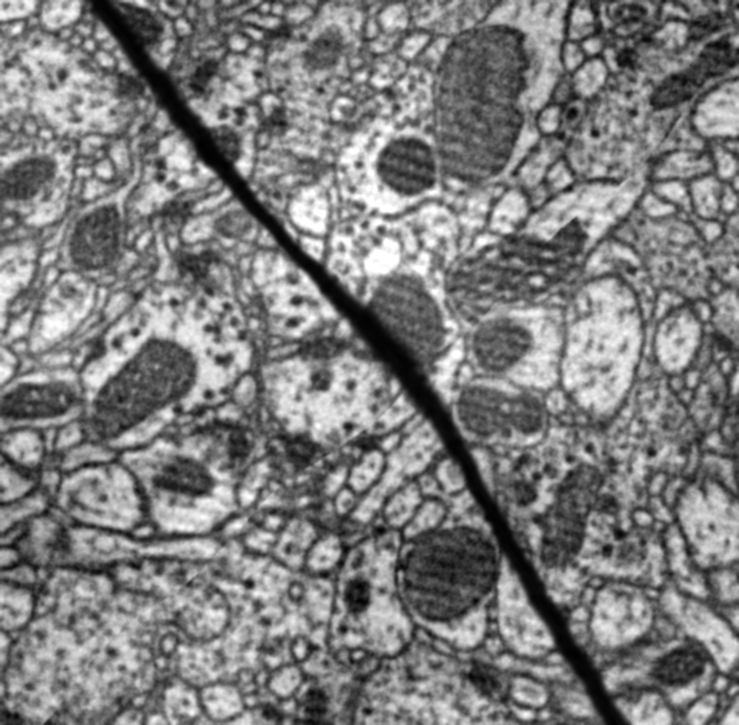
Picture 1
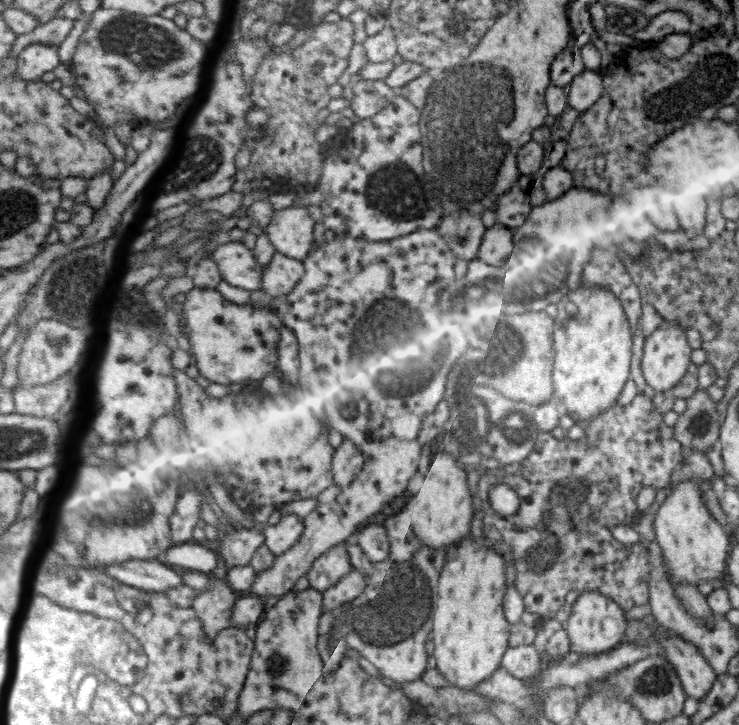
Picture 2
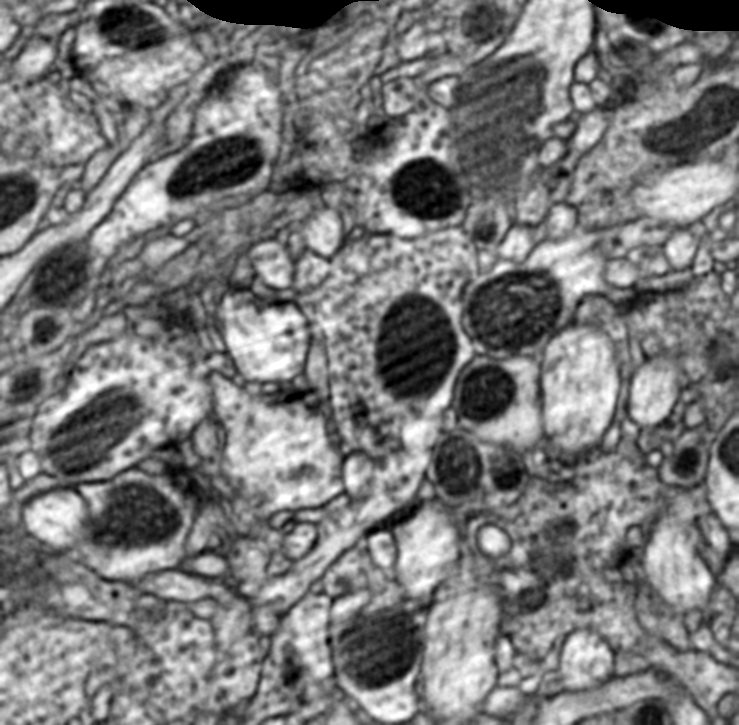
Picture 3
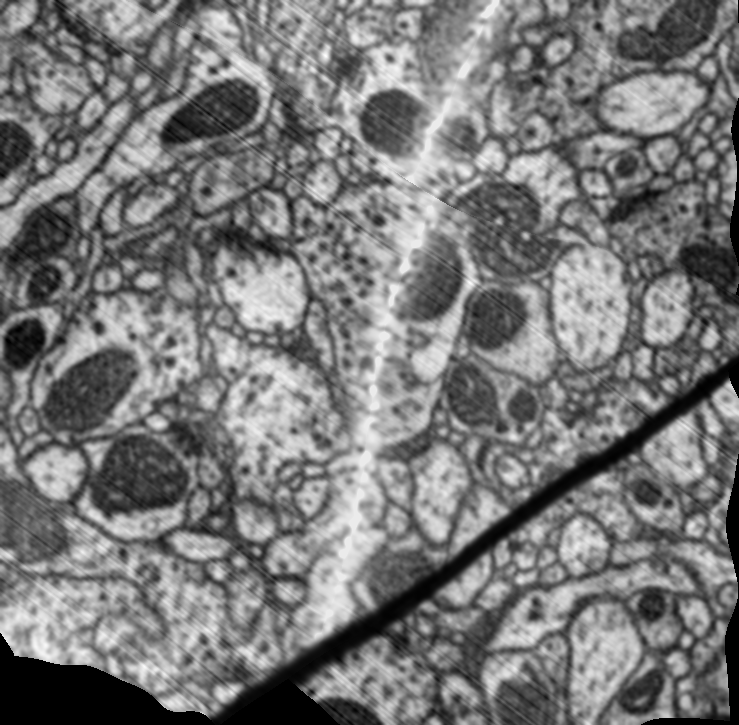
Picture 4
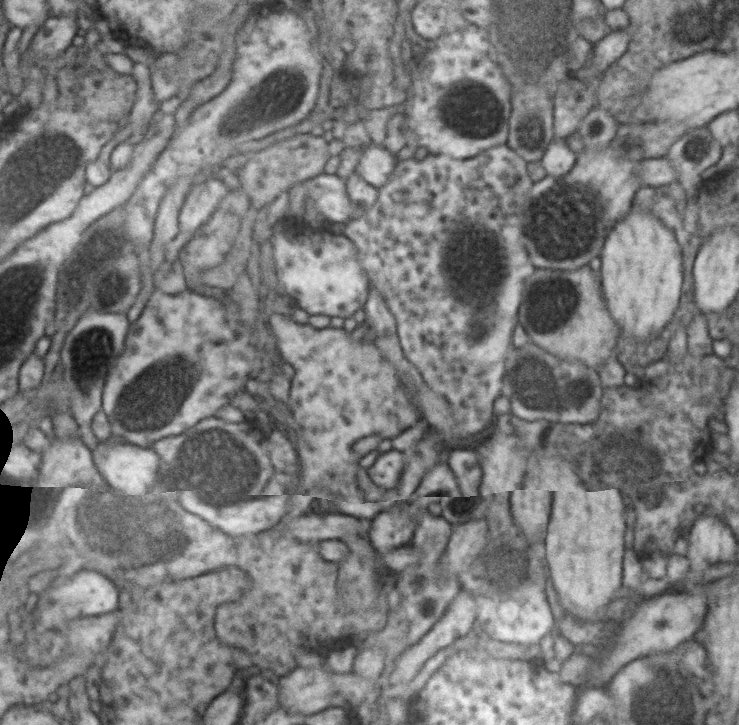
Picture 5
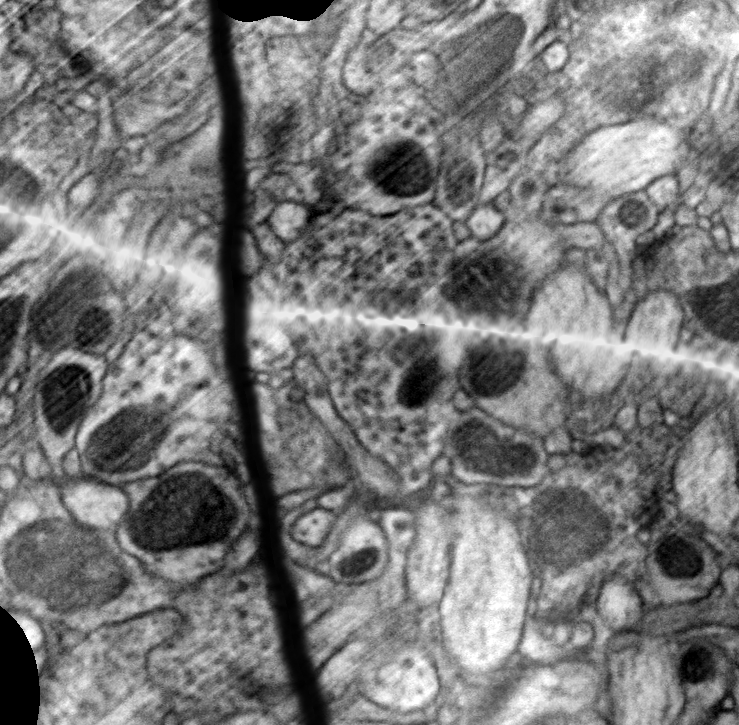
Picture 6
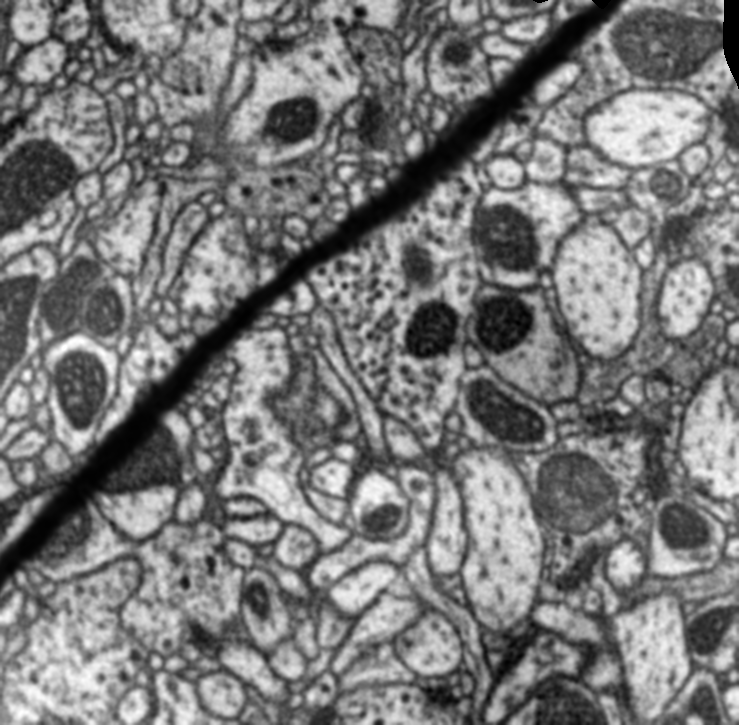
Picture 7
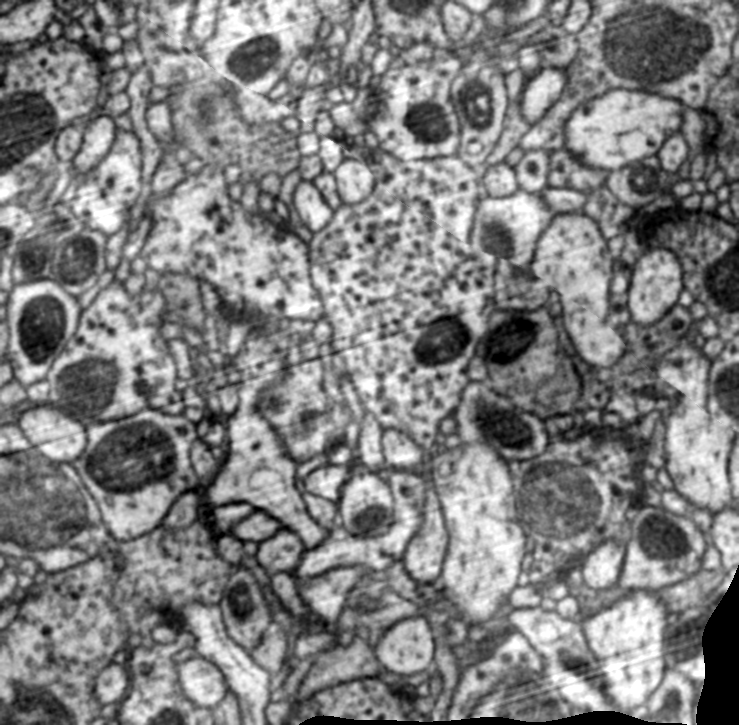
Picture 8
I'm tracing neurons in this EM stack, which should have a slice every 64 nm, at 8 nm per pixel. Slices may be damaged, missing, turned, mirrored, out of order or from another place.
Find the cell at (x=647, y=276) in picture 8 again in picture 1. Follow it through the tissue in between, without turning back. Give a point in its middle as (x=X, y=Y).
(x=678, y=336)

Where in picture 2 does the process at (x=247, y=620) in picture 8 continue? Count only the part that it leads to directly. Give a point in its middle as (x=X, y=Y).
(x=213, y=607)

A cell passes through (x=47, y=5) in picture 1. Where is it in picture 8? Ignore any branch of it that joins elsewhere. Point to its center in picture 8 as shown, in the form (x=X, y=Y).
(x=25, y=22)

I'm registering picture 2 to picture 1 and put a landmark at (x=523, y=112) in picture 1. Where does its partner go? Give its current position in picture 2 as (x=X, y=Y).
(x=505, y=152)

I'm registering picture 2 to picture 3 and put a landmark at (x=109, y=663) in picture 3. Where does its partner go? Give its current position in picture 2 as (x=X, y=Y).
(x=93, y=654)

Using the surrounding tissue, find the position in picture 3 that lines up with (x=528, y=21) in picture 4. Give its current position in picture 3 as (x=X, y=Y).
(x=555, y=114)

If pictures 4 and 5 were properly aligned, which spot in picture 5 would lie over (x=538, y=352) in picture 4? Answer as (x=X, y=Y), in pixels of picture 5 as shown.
(x=593, y=332)

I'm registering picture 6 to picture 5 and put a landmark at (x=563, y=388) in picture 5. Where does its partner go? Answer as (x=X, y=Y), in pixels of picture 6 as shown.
(x=506, y=451)

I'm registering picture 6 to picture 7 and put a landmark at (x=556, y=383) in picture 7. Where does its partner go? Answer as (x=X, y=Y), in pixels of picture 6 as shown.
(x=550, y=420)

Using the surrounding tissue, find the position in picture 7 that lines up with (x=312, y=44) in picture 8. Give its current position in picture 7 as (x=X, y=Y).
(x=361, y=103)

